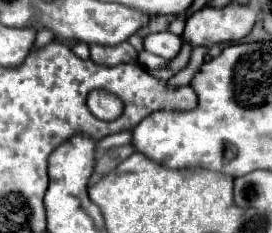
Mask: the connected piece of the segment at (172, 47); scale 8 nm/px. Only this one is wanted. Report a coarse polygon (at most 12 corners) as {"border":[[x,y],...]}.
{"border":[[172,32],[144,38],[144,50],[176,58],[182,38]]}

